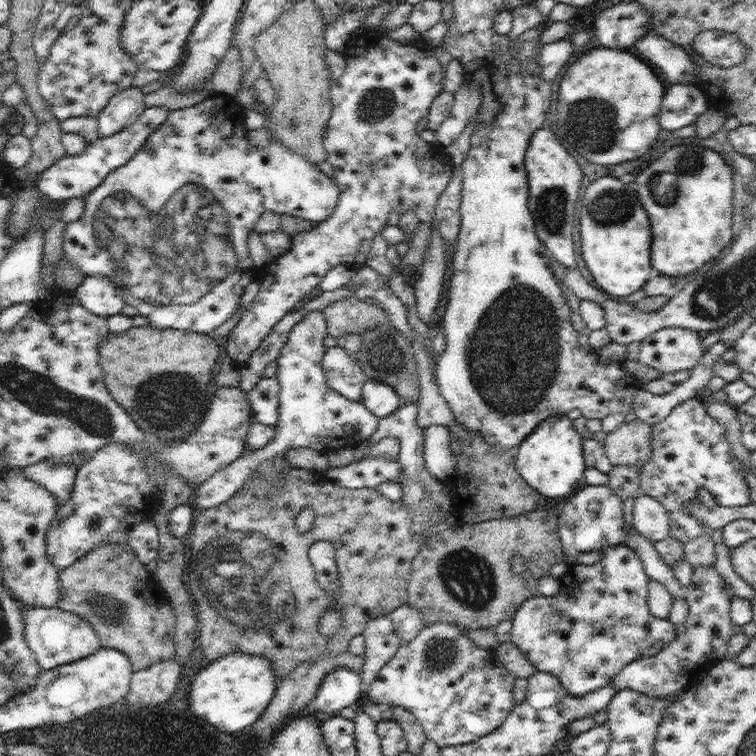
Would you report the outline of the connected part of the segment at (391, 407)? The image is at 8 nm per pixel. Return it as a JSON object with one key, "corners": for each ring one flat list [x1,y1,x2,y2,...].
{"corners":[[373,379,363,384,361,401,378,419,393,414,403,404,394,388]]}

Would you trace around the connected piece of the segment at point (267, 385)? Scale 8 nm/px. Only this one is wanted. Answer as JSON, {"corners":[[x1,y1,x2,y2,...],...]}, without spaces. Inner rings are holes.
{"corners":[[262,377,247,394,254,420,265,426,274,427,278,423,279,380,277,377]]}

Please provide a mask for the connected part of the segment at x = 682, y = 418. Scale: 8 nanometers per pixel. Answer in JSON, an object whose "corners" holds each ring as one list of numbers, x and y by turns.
{"corners":[[696,397,690,398,680,405,672,407,672,413,661,422,651,428,650,447,652,455,650,459,639,468,639,480,642,494,654,497,658,502,661,502,668,511,670,517,670,536,674,536,679,542,685,544,695,537,698,537,703,529,696,525,695,521,688,511,688,501,698,497,699,488,707,488,720,506,732,507,750,504,750,491,748,481,743,472,743,466,734,455,732,446,728,442,726,436,726,428,724,424,716,422,716,419,708,415,702,401]]}

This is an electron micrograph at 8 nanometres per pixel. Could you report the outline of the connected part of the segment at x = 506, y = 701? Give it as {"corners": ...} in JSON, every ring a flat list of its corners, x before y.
{"corners":[[448,621,425,625,418,636,409,641,401,639,396,654,377,672,374,683,365,687,364,696,383,708,402,706,417,719,427,738,440,748,473,743,481,736,494,732,515,707,513,690,516,676,498,660,495,650,476,645,466,633]]}

